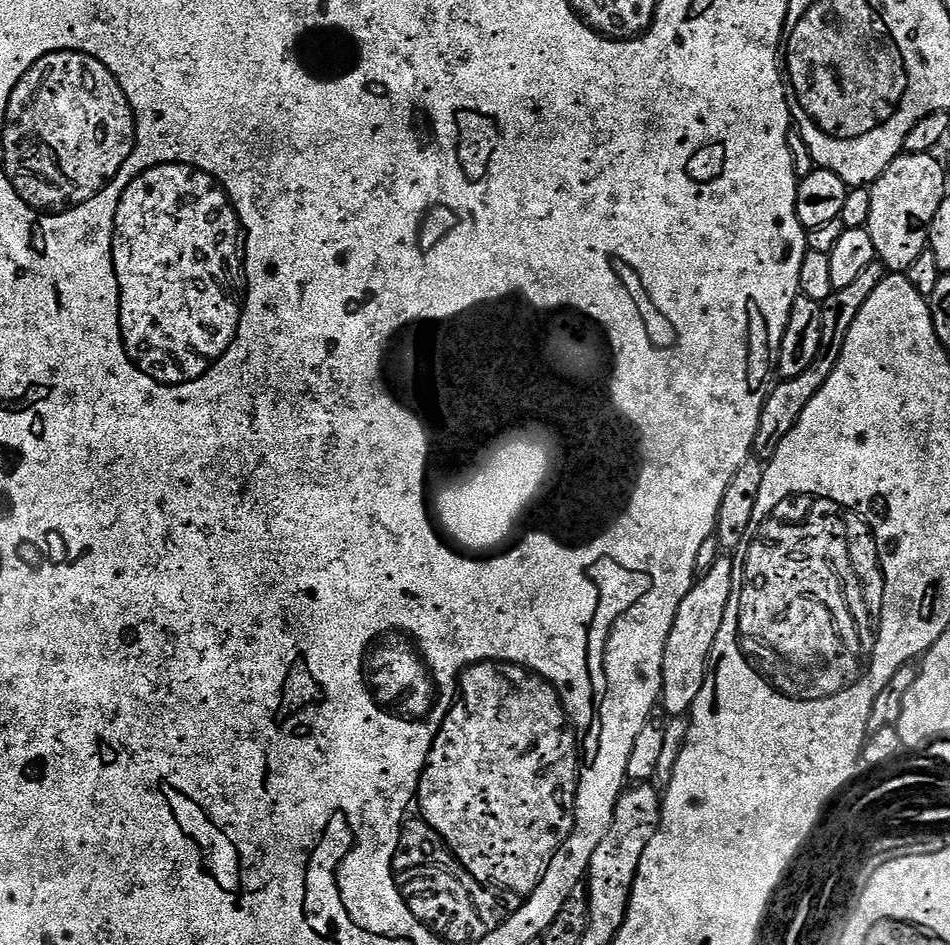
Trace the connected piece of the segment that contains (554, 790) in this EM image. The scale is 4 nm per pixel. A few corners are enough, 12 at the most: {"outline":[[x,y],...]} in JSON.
{"outline":[[468,670],[424,776],[471,872],[528,892],[572,828],[556,687]]}

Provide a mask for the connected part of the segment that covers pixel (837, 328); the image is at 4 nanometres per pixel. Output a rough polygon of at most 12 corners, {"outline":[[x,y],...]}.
{"outline":[[879,262],[822,301],[822,342],[802,374],[765,395],[755,455],[774,458],[842,358]]}

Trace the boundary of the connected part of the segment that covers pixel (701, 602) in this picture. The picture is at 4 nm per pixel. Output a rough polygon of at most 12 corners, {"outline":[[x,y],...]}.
{"outline":[[731,555],[693,583],[662,658],[660,704],[687,717],[734,590]]}

